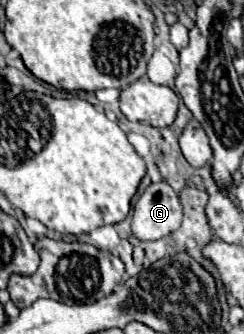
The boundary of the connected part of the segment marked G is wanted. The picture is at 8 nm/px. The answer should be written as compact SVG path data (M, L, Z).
M160 181L152 183L134 203L132 235L142 241L156 241L174 233L182 223L182 205L174 189Z

